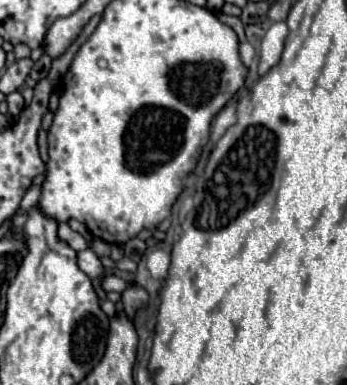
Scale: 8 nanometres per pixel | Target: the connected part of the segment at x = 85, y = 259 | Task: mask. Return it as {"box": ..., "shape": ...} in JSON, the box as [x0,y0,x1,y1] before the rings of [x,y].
{"box":[79,250,103,278],"shape":[[[81,250],[79,252],[79,268],[89,276],[89,278],[99,278],[103,274],[103,264],[97,258],[93,250]]]}

